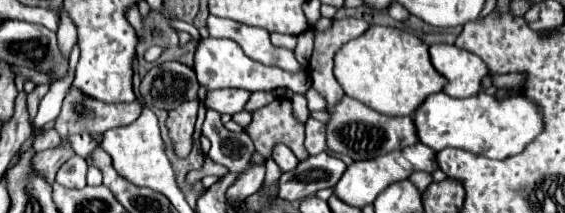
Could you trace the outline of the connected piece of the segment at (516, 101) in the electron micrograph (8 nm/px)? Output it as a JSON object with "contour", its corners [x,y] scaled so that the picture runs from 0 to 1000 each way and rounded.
{"contour":[[[788,432],[766,441],[738,507],[731,563],[742,657],[773,714],[798,685],[876,751],[890,751],[929,704],[929,685],[958,629],[965,582],[958,507],[929,441],[883,469],[858,432],[834,460],[802,460]]]}

